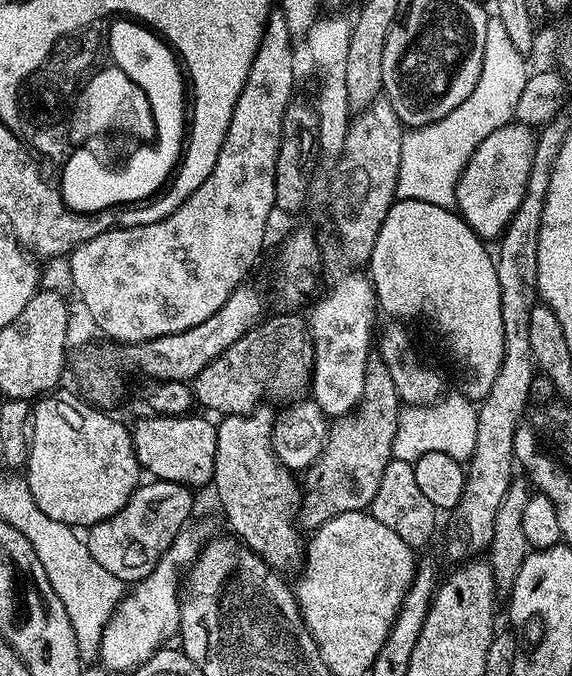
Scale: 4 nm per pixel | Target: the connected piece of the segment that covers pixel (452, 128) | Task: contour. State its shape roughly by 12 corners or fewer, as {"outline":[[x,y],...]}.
{"outline":[[495,14],[482,74],[446,118],[405,131],[396,194],[456,207],[466,162],[513,123],[530,75]]}

